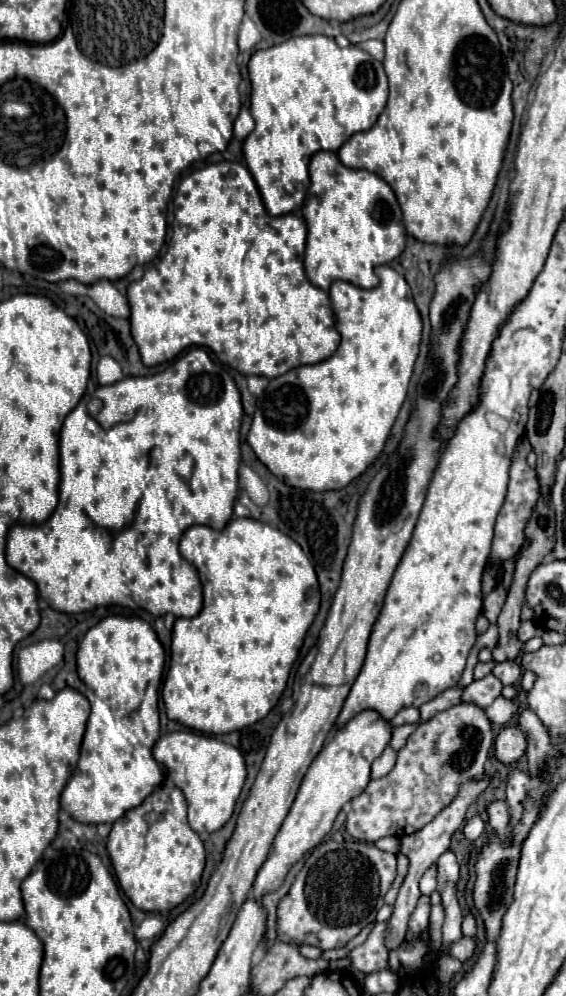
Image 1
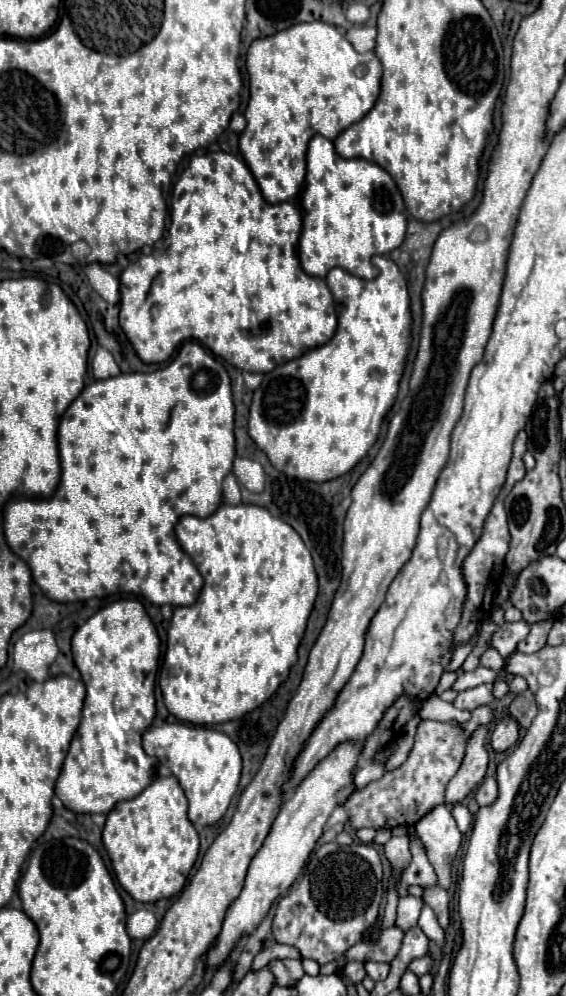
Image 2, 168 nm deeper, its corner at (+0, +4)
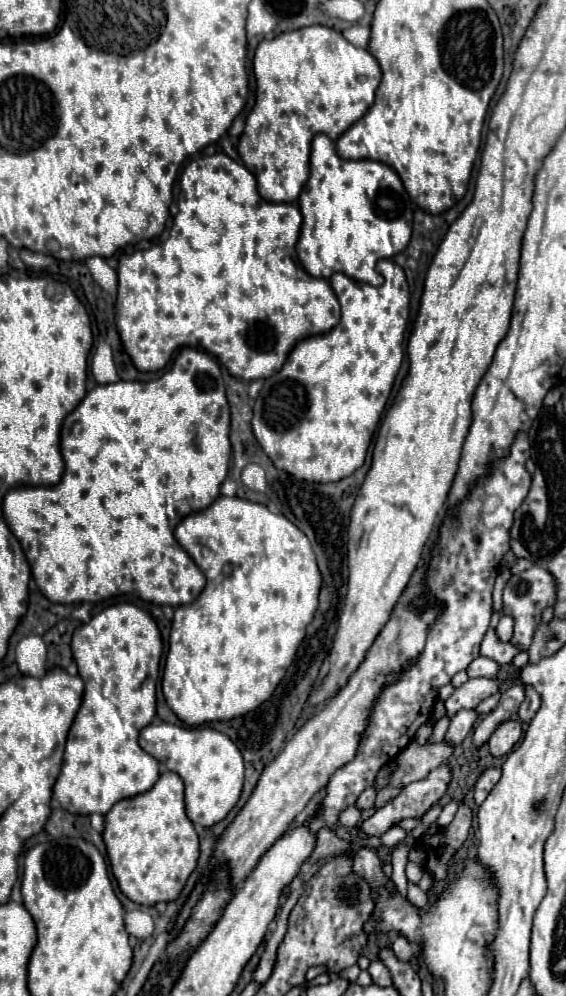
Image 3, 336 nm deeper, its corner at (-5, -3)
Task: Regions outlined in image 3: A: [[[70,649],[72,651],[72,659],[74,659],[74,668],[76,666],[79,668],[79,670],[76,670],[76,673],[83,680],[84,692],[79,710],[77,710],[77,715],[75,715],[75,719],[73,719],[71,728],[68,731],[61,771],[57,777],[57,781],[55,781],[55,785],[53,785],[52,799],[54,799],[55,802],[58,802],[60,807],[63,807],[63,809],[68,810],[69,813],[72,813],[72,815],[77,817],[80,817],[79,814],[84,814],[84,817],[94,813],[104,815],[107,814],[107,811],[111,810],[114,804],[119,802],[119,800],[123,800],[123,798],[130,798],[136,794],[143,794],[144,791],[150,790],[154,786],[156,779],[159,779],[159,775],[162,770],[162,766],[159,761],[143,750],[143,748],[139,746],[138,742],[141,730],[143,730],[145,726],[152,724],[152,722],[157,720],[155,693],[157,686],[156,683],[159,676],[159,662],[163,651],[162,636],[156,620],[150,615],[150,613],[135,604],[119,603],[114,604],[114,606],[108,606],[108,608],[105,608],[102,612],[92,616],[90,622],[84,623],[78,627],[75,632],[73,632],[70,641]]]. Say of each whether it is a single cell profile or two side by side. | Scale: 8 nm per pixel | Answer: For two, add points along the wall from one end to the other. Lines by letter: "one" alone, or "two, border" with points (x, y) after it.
A: one

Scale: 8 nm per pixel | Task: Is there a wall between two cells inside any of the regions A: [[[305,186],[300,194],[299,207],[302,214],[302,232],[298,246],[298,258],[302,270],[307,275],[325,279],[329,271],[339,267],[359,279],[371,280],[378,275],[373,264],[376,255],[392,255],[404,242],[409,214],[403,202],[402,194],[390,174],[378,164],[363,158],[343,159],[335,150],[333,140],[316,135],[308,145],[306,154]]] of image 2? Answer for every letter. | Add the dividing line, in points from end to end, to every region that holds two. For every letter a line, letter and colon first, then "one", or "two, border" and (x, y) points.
A: one

